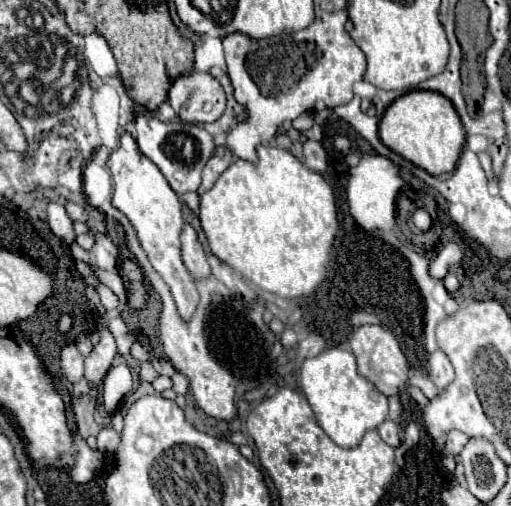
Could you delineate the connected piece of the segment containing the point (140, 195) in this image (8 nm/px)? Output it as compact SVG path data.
M128 131L122 135L118 149L114 149L110 153L108 167L112 171L112 181L114 181L112 205L130 219L130 223L134 225L134 229L138 233L142 249L148 253L150 263L162 275L162 279L168 283L180 315L184 319L188 319L194 313L200 297L198 297L194 281L192 281L190 273L186 271L182 257L180 257L180 231L182 231L184 219L182 219L182 205L180 205L176 193L170 189L168 181L164 179L160 169L146 155L140 153L136 139Z

